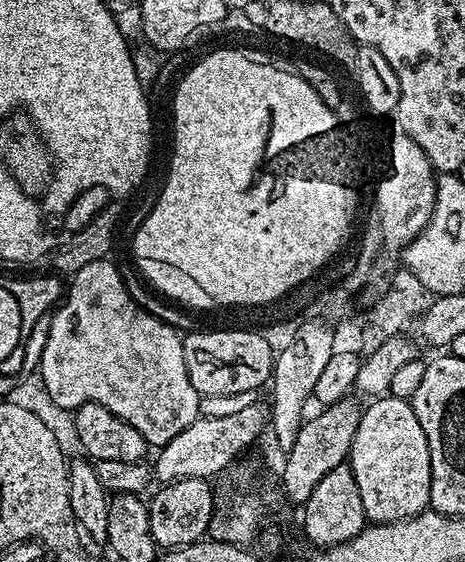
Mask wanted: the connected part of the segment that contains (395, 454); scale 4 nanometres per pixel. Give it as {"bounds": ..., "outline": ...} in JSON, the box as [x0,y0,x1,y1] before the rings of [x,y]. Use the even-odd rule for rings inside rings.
{"bounds":[349,393,431,524],"outline":[[[390,393],[376,398],[368,407],[362,408],[363,416],[357,425],[357,433],[353,437],[353,445],[349,456],[349,465],[353,469],[353,477],[357,477],[357,489],[361,492],[361,505],[365,505],[365,513],[372,524],[376,523],[400,523],[411,519],[422,511],[428,510],[431,501],[431,462],[429,461],[429,441],[425,441],[425,429],[421,429],[421,421],[417,421],[417,413],[412,409],[410,402],[406,399],[398,399]]]}

